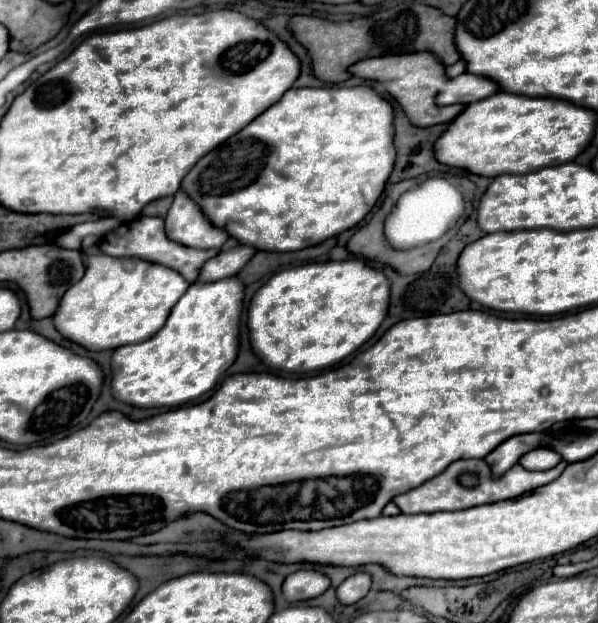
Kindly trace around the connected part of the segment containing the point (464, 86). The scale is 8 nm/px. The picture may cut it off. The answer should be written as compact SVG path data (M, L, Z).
M462 73L462 77L454 77L446 81L446 85L436 93L436 105L468 105L474 101L480 101L484 97L490 97L498 93L498 87L494 81L470 73Z

